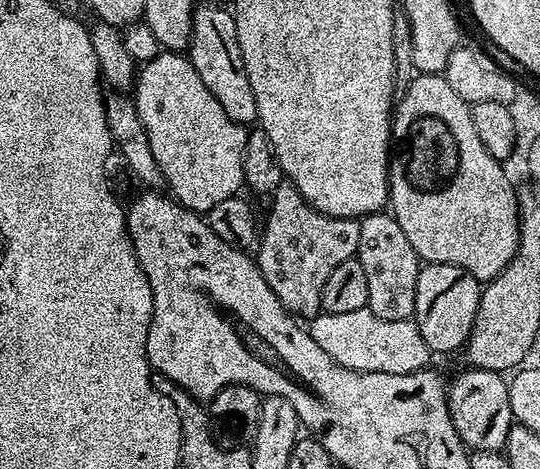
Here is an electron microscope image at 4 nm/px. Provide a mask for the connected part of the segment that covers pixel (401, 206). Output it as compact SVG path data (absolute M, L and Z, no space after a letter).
M420 74L411 82L407 94L396 105L395 115L391 121L391 136L395 141L395 148L401 153L392 157L389 166L389 203L391 214L403 226L403 234L407 234L411 246L415 246L418 257L422 261L430 264L450 264L459 266L467 270L476 280L488 282L500 275L502 271L513 261L515 254L519 250L519 236L521 234L521 213L519 211L519 192L513 189L513 184L509 181L509 176L505 173L506 165L502 161L496 160L491 154L487 154L487 146L479 142L479 134L475 134L475 122L473 121L473 110L466 104L455 90L445 81L444 75L427 76Z

